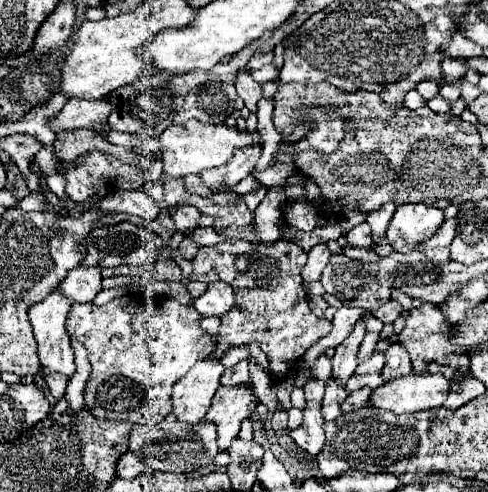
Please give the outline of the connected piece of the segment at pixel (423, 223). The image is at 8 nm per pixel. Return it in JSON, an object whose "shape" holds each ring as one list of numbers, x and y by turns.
{"shape":[[420,203,400,205,388,225,386,239,398,253,416,249,416,241,426,241,444,223,444,209]]}

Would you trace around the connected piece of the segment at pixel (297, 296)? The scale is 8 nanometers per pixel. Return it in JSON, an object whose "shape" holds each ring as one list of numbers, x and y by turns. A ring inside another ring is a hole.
{"shape":[[278,241,274,245,258,245,258,255,248,273,236,273,234,259,238,255,212,257,212,249,200,249,192,261,192,281,226,281,234,289,234,307,220,317,220,331,216,335,216,349,212,357,222,359,230,347,258,343,264,351,270,373,274,381,282,381,290,371,294,371,302,355,324,335,332,331,332,323,324,317,316,317,308,307,306,289,300,271,306,263,306,253,288,241]]}

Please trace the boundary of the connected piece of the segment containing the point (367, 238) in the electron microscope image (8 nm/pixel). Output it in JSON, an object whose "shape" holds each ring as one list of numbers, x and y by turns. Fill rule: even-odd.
{"shape":[[360,223,354,229,350,229,346,239,348,239,348,245,352,245,352,247,370,249,370,245,372,245,372,229,370,229,368,223]]}

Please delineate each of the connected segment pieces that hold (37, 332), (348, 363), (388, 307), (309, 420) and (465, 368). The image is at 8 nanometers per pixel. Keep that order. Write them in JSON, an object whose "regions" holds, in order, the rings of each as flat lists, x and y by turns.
{"regions":[[[52,291,42,303,36,303,30,307,28,317,34,329,34,339,38,343,38,359,40,359,40,375,48,375,48,373,60,373,64,377,72,377,76,371,74,365,74,351,70,347,70,339,66,333,66,315,70,311,72,301,64,299,64,295,60,295,58,291]],[[362,321,356,323,356,329,350,333,350,337,336,347,336,355,332,357,332,377,338,379,338,385,346,385,348,377,354,373,358,361,356,351,364,339,364,325]],[[388,301,388,303,382,305,380,309,376,309,372,315,374,315,376,319,380,319,382,323,394,323,394,319,400,315,400,311,402,311,402,305,400,305,400,303]],[[304,409,304,421,296,431,290,431,294,443,310,455,318,455,324,447,324,419,320,409]],[[424,303,420,309,414,309,410,315,406,315,406,325,404,325,402,333,398,335,398,339,406,347,410,359,412,359,414,373,426,373,428,363,436,361,440,365,450,365,450,367,458,369,458,374,454,378,455,382,460,382,470,375,470,359,456,351,456,347,450,341,452,339,452,327,444,321,442,311,436,309,432,303]]]}

